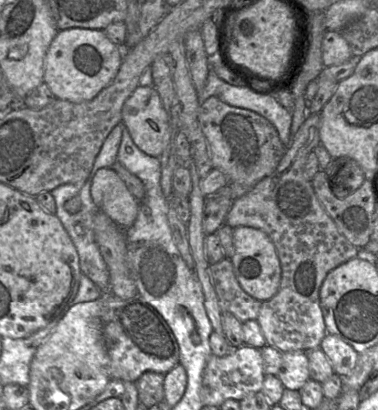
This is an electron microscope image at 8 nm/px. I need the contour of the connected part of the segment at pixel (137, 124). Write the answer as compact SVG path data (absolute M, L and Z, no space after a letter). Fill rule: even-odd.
M138 86L122 108L122 124L145 154L160 157L176 132L154 86Z

